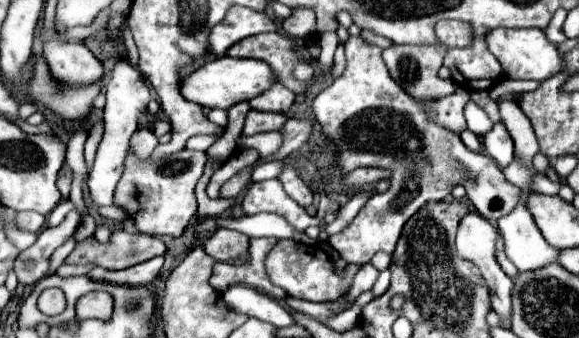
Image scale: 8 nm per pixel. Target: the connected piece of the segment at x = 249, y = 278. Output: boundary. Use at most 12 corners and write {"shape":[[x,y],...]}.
{"shape":[[254,239],[250,261],[236,266],[216,263],[210,285],[224,291],[250,285],[274,299],[286,293],[272,285],[264,257],[276,239]]}

